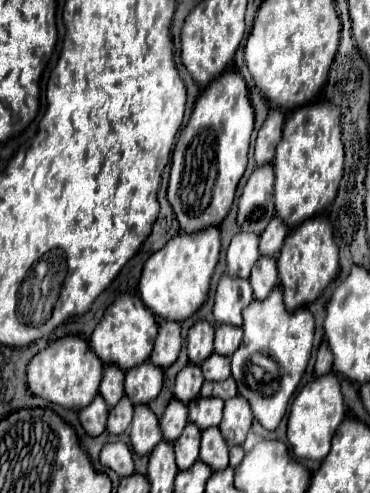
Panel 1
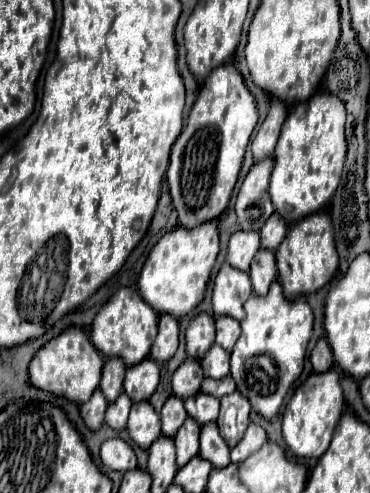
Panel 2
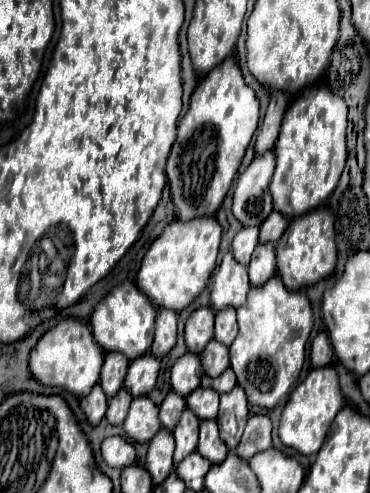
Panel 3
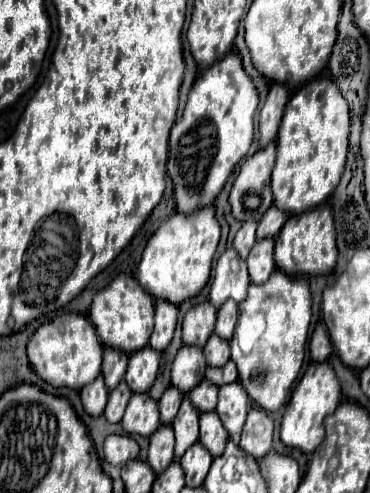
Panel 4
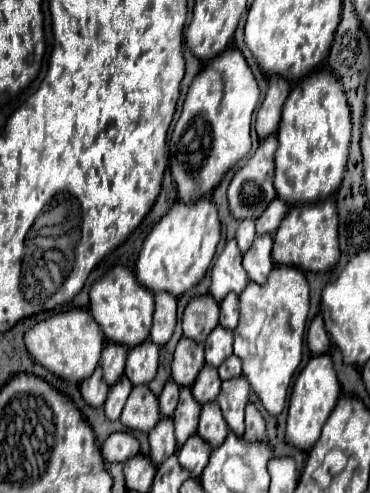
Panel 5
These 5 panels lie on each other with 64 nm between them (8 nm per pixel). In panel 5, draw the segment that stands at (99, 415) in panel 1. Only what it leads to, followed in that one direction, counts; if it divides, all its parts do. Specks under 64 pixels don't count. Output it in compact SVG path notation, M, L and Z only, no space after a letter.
M100 366L92 372L92 376L88 376L88 378L80 384L80 392L82 392L84 400L86 400L90 406L94 406L94 408L98 408L98 406L104 404L104 400L106 400L106 396L108 396L108 390L110 390L110 386L106 384Z

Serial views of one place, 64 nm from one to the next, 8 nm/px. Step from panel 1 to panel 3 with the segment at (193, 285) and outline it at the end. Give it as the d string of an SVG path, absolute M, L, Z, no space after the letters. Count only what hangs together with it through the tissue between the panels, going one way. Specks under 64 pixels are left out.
M214 216L194 218L188 222L172 220L162 230L162 234L150 244L138 272L138 286L152 300L154 306L180 312L206 288L216 264L220 236L222 228Z

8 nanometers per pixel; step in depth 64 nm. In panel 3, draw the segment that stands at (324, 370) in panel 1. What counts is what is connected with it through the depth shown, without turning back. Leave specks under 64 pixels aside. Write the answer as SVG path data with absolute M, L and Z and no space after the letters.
M320 330L310 346L310 362L314 368L320 368L320 366L328 366L332 360L334 360L334 350L328 342L326 332Z

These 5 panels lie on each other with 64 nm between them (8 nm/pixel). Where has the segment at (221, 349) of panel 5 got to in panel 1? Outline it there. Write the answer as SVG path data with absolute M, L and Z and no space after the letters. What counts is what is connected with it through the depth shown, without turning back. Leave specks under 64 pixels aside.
M212 352L202 364L200 364L204 378L218 382L230 376L230 356L222 356L218 352Z

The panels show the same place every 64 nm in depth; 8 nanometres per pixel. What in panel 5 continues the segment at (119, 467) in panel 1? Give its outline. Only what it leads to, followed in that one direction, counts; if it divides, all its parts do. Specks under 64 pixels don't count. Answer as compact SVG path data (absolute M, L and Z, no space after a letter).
M114 432L102 444L102 456L106 462L126 462L140 450L138 440L128 432Z

